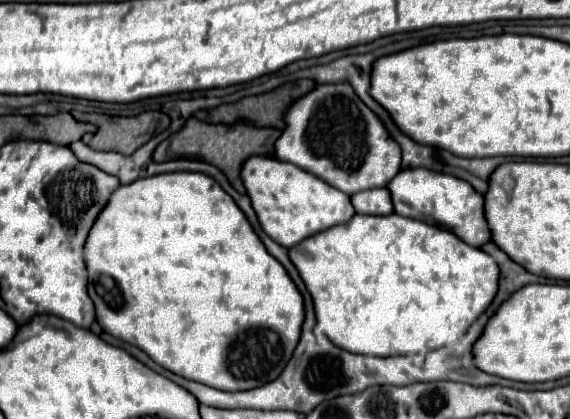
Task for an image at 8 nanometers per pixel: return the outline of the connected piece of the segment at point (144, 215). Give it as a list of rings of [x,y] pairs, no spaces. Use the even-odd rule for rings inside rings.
[[[167,172],[167,174],[149,176],[143,180],[135,180],[131,184],[119,186],[119,190],[111,194],[111,202],[107,202],[107,206],[95,220],[95,226],[91,226],[91,234],[87,234],[85,260],[87,260],[87,276],[89,276],[87,278],[89,296],[95,304],[97,322],[103,328],[103,332],[141,348],[153,362],[157,362],[159,366],[163,366],[173,374],[181,374],[183,378],[191,378],[195,382],[203,382],[207,386],[215,386],[227,392],[251,390],[275,380],[285,368],[287,360],[291,358],[299,342],[299,328],[305,316],[303,298],[299,290],[287,276],[285,268],[265,250],[265,246],[249,226],[245,214],[233,202],[233,198],[211,176],[205,176],[201,172]]]

